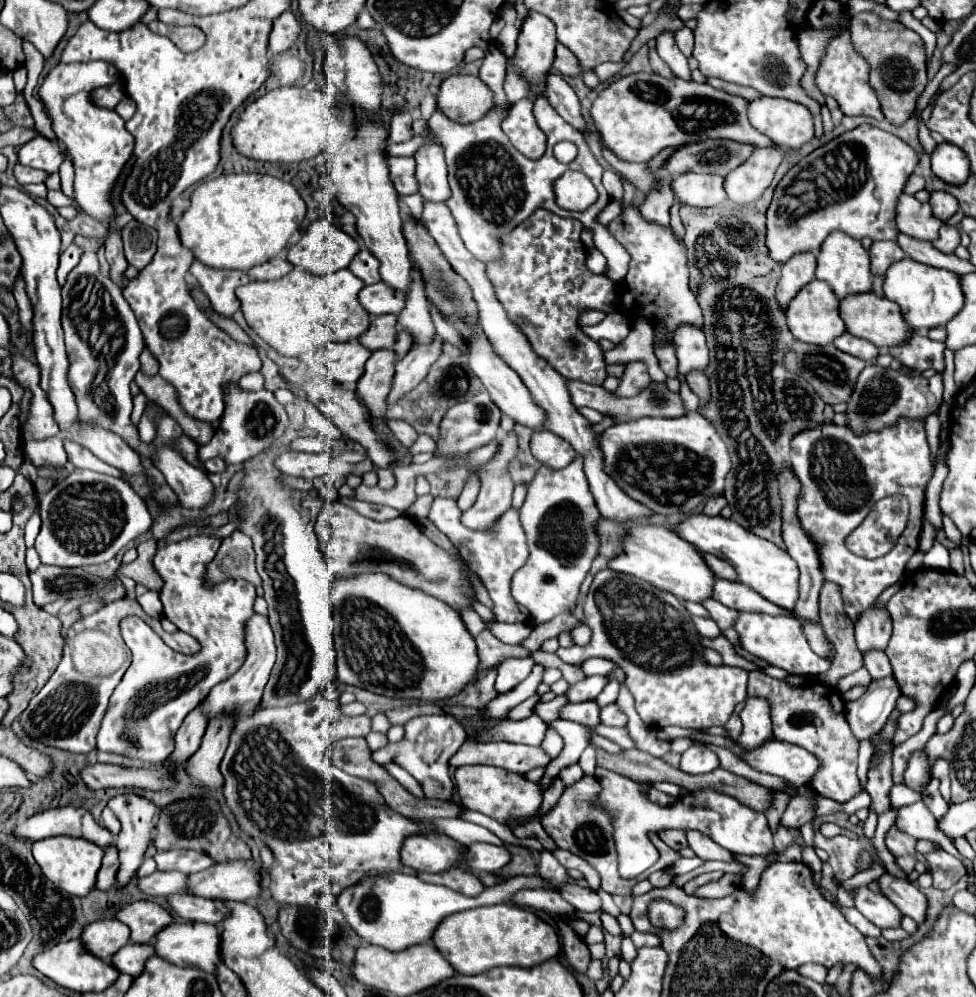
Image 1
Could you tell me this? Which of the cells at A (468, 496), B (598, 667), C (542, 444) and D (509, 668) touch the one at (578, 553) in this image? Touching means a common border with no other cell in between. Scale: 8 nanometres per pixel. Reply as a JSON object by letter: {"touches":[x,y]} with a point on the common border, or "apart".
{"A":"apart","B":"apart","C":{"touches":[561,467]},"D":"apart"}

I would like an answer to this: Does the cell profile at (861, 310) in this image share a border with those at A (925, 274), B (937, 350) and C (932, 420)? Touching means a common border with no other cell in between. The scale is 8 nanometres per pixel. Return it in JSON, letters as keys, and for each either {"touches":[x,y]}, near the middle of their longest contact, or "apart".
{"A":{"touches":[900,311]},"B":{"touches":[898,343]},"C":"apart"}

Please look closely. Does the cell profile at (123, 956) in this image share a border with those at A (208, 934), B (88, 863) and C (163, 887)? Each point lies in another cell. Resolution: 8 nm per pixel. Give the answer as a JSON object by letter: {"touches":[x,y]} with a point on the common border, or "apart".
{"A":{"touches":[153,948]},"B":"apart","C":"apart"}

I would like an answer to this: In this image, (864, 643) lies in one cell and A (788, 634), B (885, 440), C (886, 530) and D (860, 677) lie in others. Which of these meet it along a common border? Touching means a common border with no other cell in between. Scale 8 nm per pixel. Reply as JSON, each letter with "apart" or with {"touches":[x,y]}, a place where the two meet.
{"A":"apart","B":{"touches":[862,611]},"C":"apart","D":"apart"}

